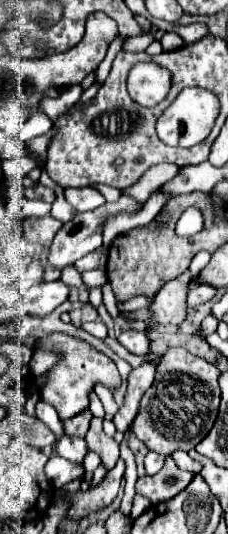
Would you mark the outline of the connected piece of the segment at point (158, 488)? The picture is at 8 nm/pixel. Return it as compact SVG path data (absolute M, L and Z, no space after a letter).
M168 457L162 471L158 471L156 475L144 475L136 481L136 493L144 495L146 499L150 499L152 505L156 505L172 499L182 489L186 489L192 477L192 473L178 469L172 457Z

